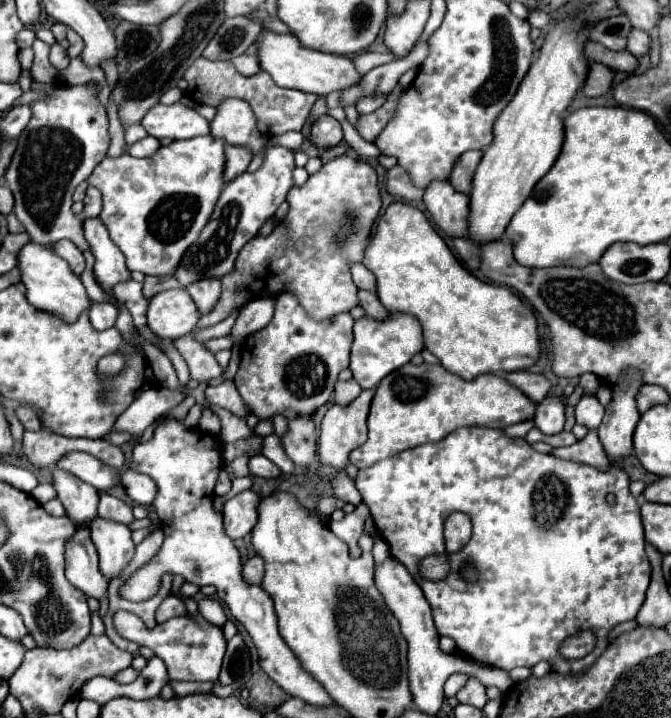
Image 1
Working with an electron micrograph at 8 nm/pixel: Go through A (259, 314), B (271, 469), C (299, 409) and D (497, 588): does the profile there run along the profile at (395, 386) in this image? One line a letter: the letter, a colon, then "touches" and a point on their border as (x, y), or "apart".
A: apart
B: apart
C: apart
D: touches (431, 442)

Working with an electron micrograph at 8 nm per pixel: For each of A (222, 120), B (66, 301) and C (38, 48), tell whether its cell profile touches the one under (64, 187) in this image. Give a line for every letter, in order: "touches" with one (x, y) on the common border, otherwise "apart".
A: apart
B: touches (39, 243)
C: touches (42, 82)

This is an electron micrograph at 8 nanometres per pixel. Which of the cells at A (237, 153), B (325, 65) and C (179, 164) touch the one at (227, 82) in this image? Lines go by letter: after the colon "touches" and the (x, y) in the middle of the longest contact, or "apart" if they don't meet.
A: apart
B: touches (287, 87)
C: apart

